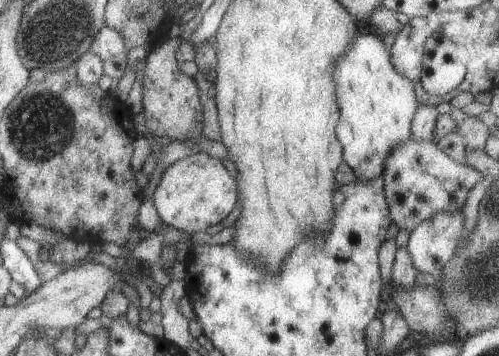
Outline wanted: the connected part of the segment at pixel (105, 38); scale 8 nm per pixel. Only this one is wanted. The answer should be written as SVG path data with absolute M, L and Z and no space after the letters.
M104 26L94 36L89 53L97 55L103 63L103 74L120 81L127 70L128 51L120 34L111 27Z

